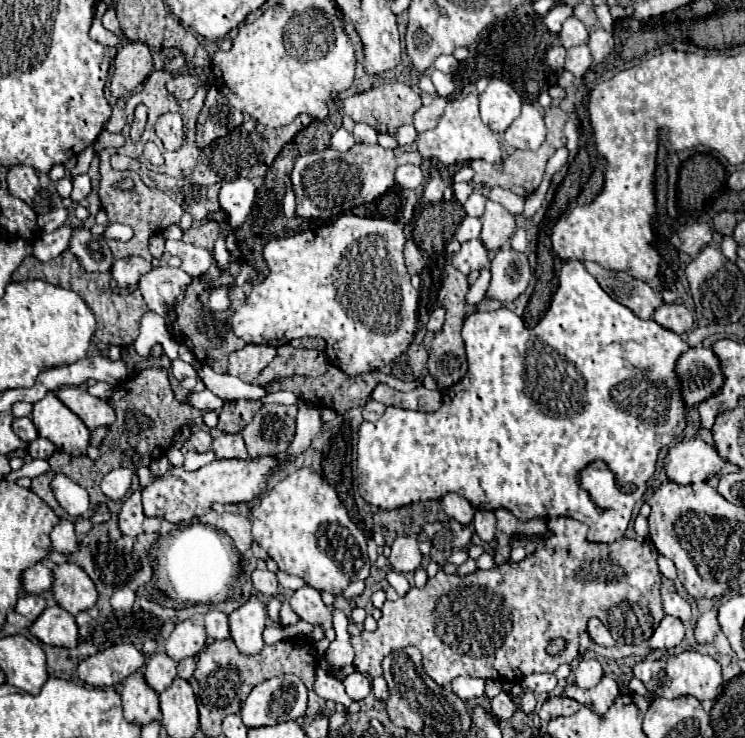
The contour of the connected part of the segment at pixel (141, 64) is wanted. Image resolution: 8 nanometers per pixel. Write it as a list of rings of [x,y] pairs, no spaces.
[[[128,42],[126,46],[122,46],[114,64],[116,70],[110,84],[112,96],[130,96],[154,70],[152,54],[142,42]]]

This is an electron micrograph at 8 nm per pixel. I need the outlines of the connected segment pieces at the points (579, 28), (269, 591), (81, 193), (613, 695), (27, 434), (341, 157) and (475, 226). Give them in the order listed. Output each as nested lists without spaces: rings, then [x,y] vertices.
[[[570,16],[562,30],[560,30],[560,42],[564,48],[572,48],[572,46],[578,46],[578,44],[586,44],[588,42],[588,28],[574,16]]]
[[[254,570],[252,582],[254,582],[254,588],[264,596],[272,598],[278,594],[278,580],[276,580],[276,574],[270,570]]]
[[[78,174],[74,180],[74,190],[72,190],[72,200],[80,202],[90,194],[90,176],[88,174]]]
[[[604,676],[600,680],[598,686],[590,688],[590,690],[582,690],[578,686],[566,686],[566,696],[574,698],[576,702],[580,702],[582,706],[588,706],[590,710],[594,710],[598,716],[604,716],[606,710],[614,704],[614,700],[620,696],[620,688],[616,684],[614,678]]]
[[[14,418],[12,428],[24,442],[32,442],[34,438],[38,438],[38,430],[30,418]]]
[[[356,144],[350,152],[328,148],[300,156],[290,174],[292,186],[296,188],[296,214],[302,218],[336,218],[354,206],[372,202],[394,184],[398,162],[400,160],[394,150],[364,144]]]
[[[464,218],[460,228],[456,230],[454,238],[458,242],[466,242],[466,240],[472,240],[472,238],[478,238],[480,234],[480,228],[482,228],[482,222],[478,218]]]

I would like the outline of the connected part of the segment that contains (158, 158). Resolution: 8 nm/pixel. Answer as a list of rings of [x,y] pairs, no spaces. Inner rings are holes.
[[[147,142],[144,146],[143,155],[154,165],[163,163],[163,157],[159,153],[158,147],[153,142]]]

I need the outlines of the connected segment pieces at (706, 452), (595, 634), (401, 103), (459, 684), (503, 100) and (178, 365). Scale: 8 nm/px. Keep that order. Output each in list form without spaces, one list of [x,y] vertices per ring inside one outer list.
[[[690,438],[670,446],[664,460],[668,478],[678,484],[706,482],[708,478],[718,476],[724,464],[726,460],[718,454],[718,450],[700,438]]]
[[[592,618],[592,620],[588,622],[588,636],[590,636],[590,640],[592,640],[594,644],[598,644],[598,646],[616,646],[614,638],[612,638],[610,632],[602,626],[602,622],[598,622],[598,618]]]
[[[380,82],[378,86],[352,94],[348,98],[340,98],[338,94],[332,94],[332,100],[342,100],[344,112],[354,120],[354,122],[364,122],[370,124],[376,132],[380,134],[390,134],[394,136],[402,124],[412,124],[412,116],[416,110],[422,106],[420,94],[416,94],[408,84],[404,82]]]
[[[460,676],[454,678],[454,682],[450,684],[450,688],[462,698],[462,700],[474,700],[484,696],[484,682],[482,678],[470,678],[470,676]]]
[[[490,80],[480,94],[480,116],[494,132],[504,132],[518,116],[522,100],[518,92],[504,80]]]
[[[180,358],[172,360],[172,362],[170,362],[170,368],[172,368],[172,376],[174,376],[176,380],[182,380],[182,378],[186,378],[186,376],[196,378],[196,370],[194,370],[188,362],[182,362]]]

